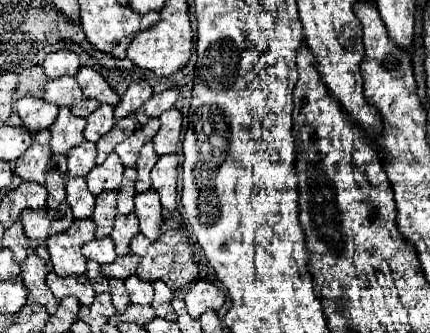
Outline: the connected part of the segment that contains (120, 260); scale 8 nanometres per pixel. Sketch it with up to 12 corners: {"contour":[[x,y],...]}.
{"contour":[[137,255],[117,257],[109,265],[101,265],[103,277],[127,279],[135,273]]}

